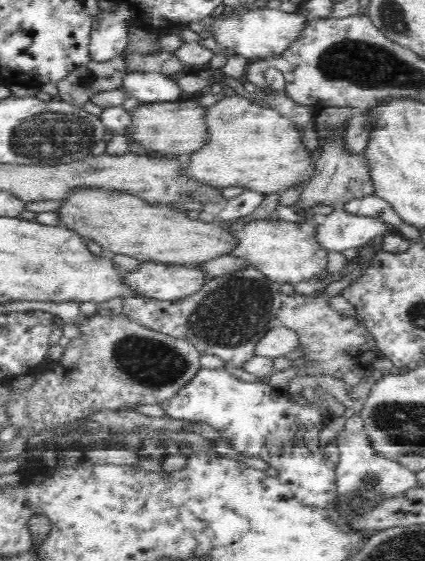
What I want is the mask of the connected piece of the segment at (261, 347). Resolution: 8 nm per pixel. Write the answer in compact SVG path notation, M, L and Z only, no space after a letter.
M274 324L271 330L255 344L253 355L275 359L285 357L298 348L298 337L294 330Z

